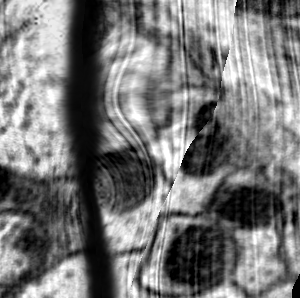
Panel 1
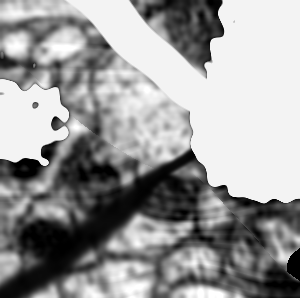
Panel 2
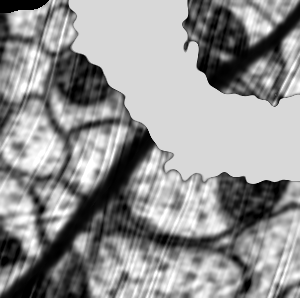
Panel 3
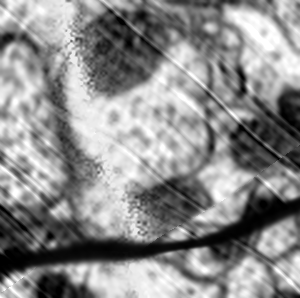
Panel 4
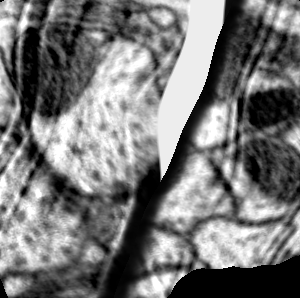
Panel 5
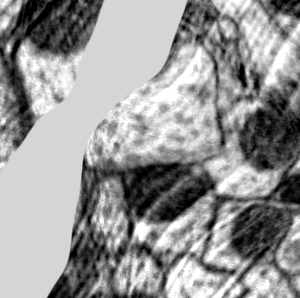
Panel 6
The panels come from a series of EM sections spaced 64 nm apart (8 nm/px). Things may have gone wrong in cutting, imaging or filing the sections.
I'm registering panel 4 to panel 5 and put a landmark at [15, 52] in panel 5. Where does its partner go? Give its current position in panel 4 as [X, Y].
[96, 21]

